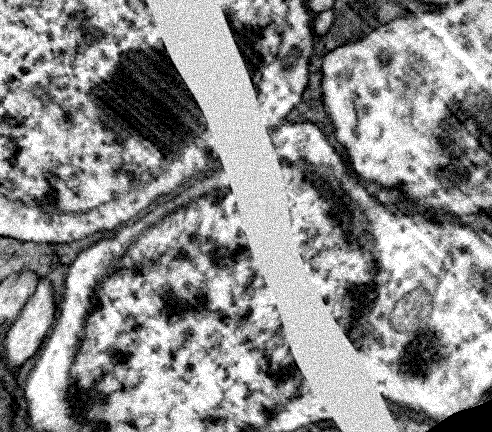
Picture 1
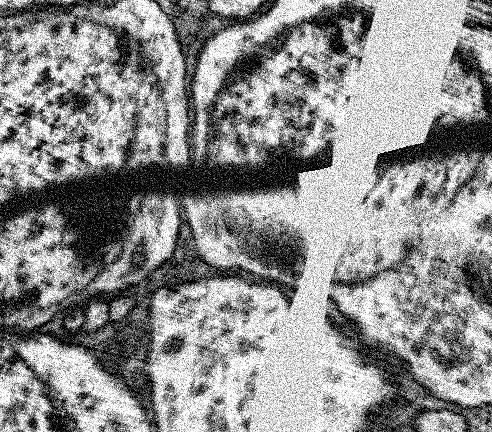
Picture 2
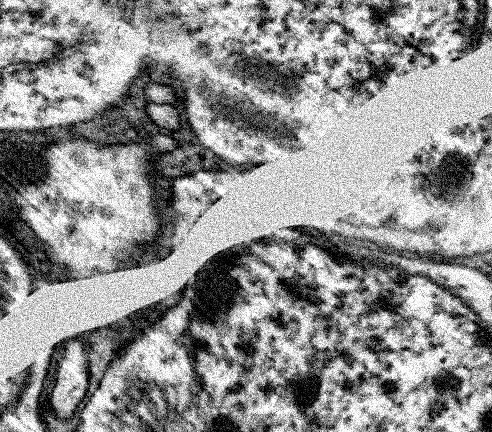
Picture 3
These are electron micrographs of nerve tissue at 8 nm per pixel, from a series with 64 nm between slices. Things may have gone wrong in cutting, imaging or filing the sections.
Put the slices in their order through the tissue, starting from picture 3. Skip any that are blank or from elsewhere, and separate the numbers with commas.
3, 2, 1

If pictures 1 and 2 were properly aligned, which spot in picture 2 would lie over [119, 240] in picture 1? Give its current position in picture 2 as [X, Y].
[204, 131]

